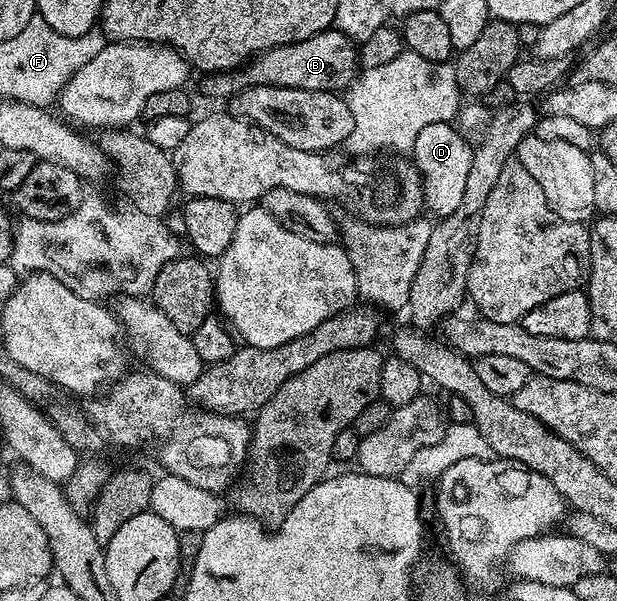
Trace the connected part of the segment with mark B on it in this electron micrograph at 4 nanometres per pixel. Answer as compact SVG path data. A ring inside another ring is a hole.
M332 28L317 32L317 36L309 36L309 40L297 40L293 44L274 46L264 50L262 54L256 54L237 70L209 74L202 80L203 90L209 97L230 100L241 91L248 90L250 86L343 92L355 81L360 70L356 43L340 30Z

